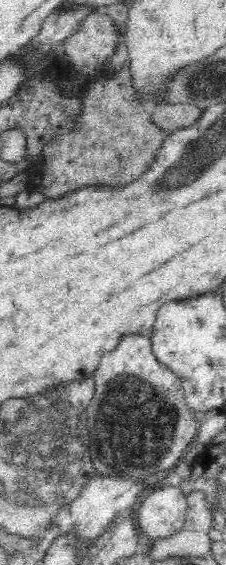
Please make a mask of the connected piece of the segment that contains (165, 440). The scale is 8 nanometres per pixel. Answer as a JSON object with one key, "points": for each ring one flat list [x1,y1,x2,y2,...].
{"points":[[148,335,124,338,117,349,102,356,93,376,95,397,85,419,97,475,143,481,155,471,171,469,196,438,198,421,186,404,178,377,152,355]]}

